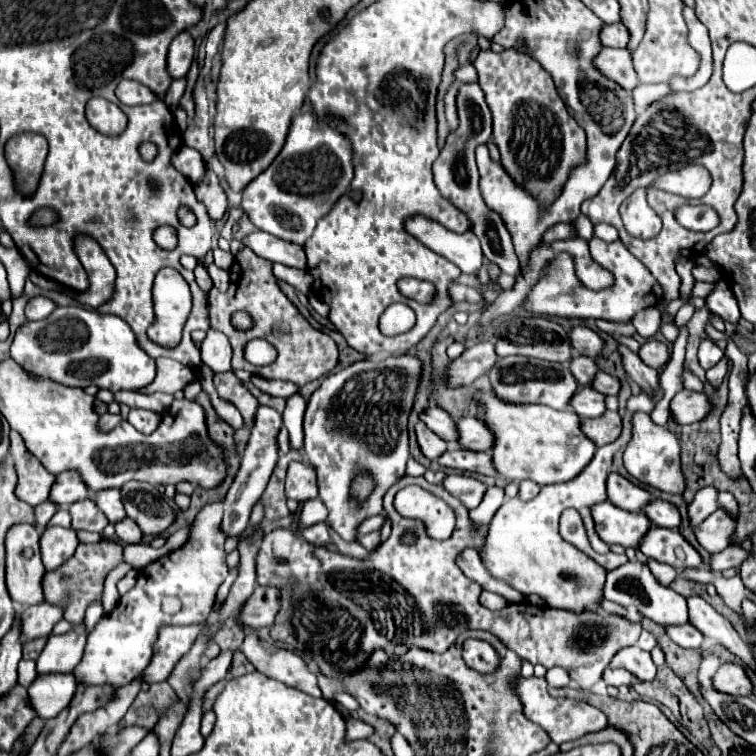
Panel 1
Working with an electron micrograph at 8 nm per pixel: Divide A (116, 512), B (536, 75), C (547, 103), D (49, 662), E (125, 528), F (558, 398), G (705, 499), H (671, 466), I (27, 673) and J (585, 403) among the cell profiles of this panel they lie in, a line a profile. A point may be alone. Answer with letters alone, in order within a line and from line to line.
A
B C
D
E
F
G
H
I
J

